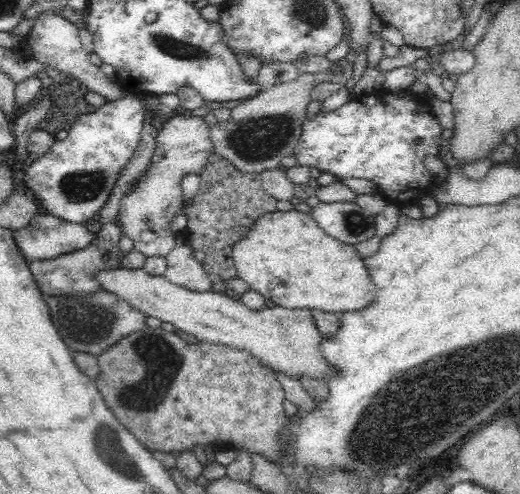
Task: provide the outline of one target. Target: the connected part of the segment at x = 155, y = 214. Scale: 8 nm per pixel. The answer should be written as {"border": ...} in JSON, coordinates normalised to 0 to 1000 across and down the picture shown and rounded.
{"border":[[[365,229],[335,233],[308,261],[300,261],[296,302],[285,334],[237,395],[227,439],[235,470],[256,486],[258,504],[279,522],[317,522],[342,494],[329,449],[356,413],[348,364],[360,352],[383,356],[410,312],[413,294],[406,285],[406,253],[390,237]]]}

